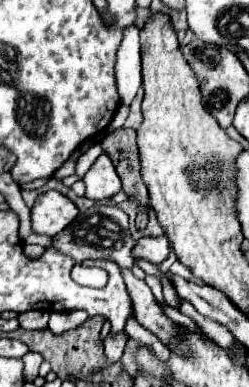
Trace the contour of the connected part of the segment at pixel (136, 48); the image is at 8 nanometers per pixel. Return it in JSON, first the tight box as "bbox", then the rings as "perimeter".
{"bbox":[116,25,140,105],"perimeter":[[[130,25],[124,29],[122,43],[116,53],[116,87],[124,105],[132,103],[140,85],[140,37],[138,27]]]}

